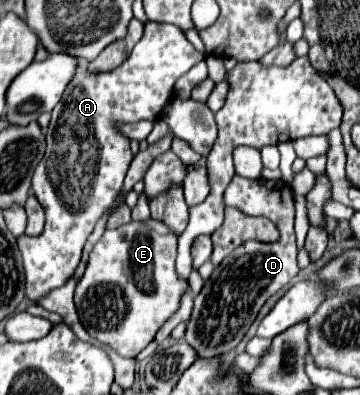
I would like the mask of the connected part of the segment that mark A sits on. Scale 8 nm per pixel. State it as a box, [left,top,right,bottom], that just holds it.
[17,22,203,300]

